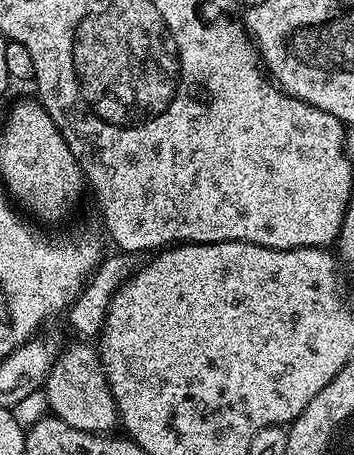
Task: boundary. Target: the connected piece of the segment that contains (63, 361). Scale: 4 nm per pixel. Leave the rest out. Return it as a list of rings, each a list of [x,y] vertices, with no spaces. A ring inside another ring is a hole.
[[[75,343],[62,350],[55,358],[47,376],[45,392],[47,408],[54,416],[61,418],[69,427],[77,427],[90,433],[110,434],[114,425],[120,424],[119,413],[115,410],[115,400],[103,370],[98,352],[90,344]]]

